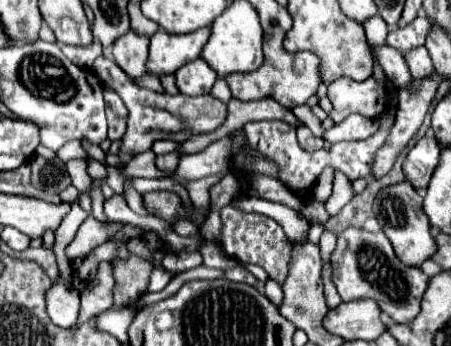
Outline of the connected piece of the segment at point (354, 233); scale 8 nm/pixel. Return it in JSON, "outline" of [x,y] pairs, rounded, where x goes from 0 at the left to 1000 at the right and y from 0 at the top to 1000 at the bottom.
{"outline":[[[772,656],[749,679],[749,708],[732,754],[736,812],[758,870],[780,870],[798,858],[834,864],[847,899],[860,905],[878,934],[909,934],[931,905],[931,870],[953,801],[922,772],[896,772],[874,737],[874,720],[847,668],[820,673],[807,662]]]}

